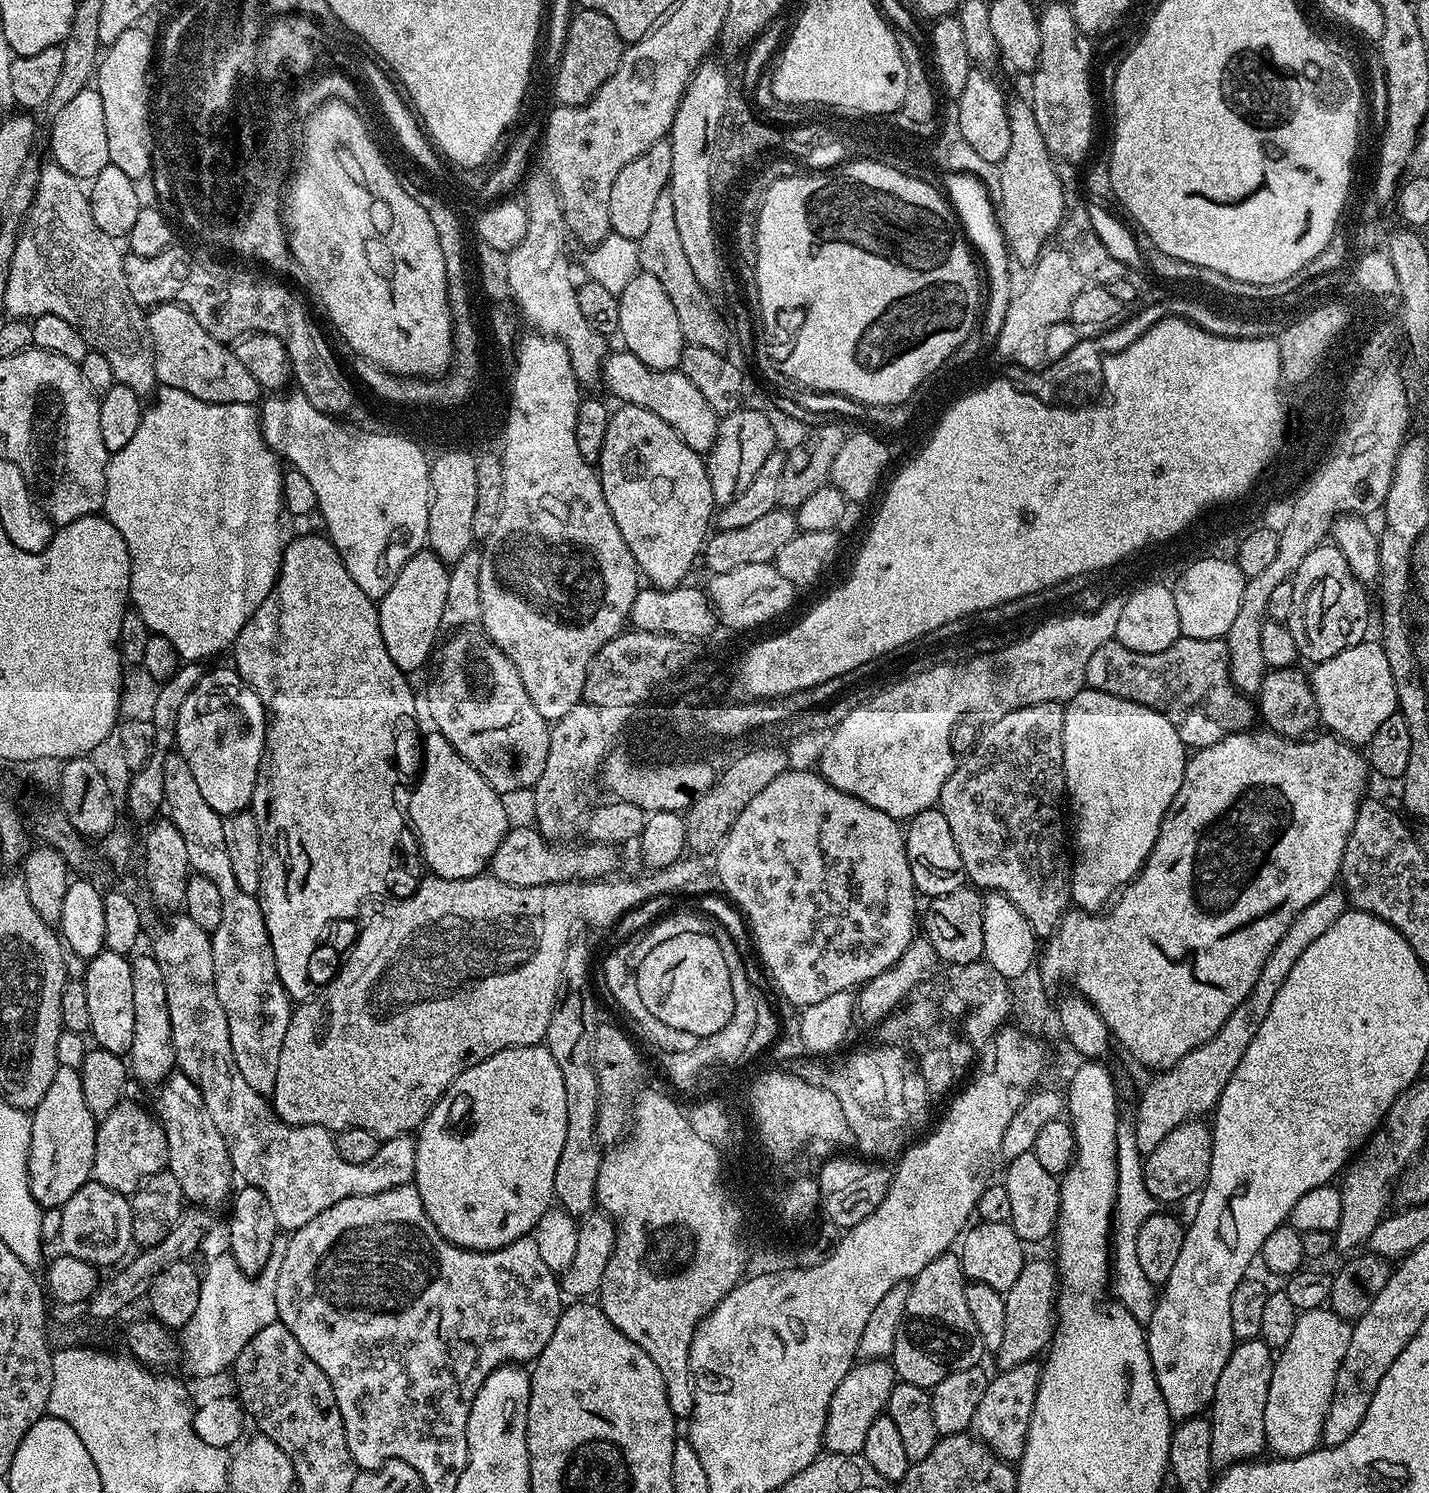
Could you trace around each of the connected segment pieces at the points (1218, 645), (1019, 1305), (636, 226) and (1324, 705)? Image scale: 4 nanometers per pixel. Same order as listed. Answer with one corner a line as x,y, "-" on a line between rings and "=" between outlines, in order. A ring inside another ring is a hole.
1181,636
1166,650
1158,654
1146,654
1138,650
1130,650
1122,646
1118,639
1111,639
1098,646
1094,654
1090,657
1090,662
1086,662
1086,674
1084,683
1096,692
1105,692
1108,696
1113,696
1113,701
1127,702
1132,706
1141,708
1152,708
1166,722
1170,722
1172,731
1181,742
1189,749
1199,750
1209,748
1218,742
1231,736
1233,732
1246,732
1253,727
1252,723
1257,723
1258,708
1252,704
1247,695
1238,691
1230,676
1230,654
1228,653
1227,639
1221,638
1211,640
1210,638
1190,638
=
1029,1259
1022,1274
1018,1274
1014,1286
1004,1293
1006,1306
1006,1330
1002,1337
1002,1346
994,1353
996,1368
1003,1370
1036,1360
1039,1352
1049,1347
1054,1331
1054,1313
1058,1308
1058,1273
1055,1263
=
667,139
654,142
654,146
634,158
634,162
626,162
626,166
618,170
614,186
610,186
609,229
629,242
639,242
642,234
646,234
647,228
657,219
656,207
660,204
660,195
665,195
671,173
672,145
=
1365,638
1360,643
1334,654
1334,658
1326,658
1315,665
1310,672
1312,693
1318,702
1320,711
1320,724
1331,735
1353,745
1367,745
1370,738
1374,738
1374,730
1386,722
1386,718
1397,715
1398,705
1396,691
1394,690
1394,674
1390,674
1390,662
1386,662
1384,647
1375,639

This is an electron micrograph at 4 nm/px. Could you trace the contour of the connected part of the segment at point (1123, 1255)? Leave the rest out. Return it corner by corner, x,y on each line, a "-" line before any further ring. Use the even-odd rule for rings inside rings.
1121,1111
1117,1117
1115,1128
1116,1169
1118,1170
1118,1186
1116,1187
1116,1204
1113,1212
1112,1235
1112,1280
1118,1288
1116,1294
1119,1303
1140,1324
1147,1325
1156,1307
1158,1288
1143,1273
1138,1259
1138,1232
1146,1219
1157,1215
1160,1202
1146,1188
1144,1163
1138,1150
1135,1115

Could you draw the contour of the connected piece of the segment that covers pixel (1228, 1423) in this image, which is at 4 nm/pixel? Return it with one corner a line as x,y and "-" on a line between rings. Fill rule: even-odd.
1259,1338
1241,1340
1233,1347
1230,1358
1222,1370
1222,1378
1218,1378
1216,1383
1214,1398
1210,1405
1210,1454
1217,1469
1223,1470
1231,1468
1233,1464
1255,1461
1261,1455
1259,1452
1265,1451
1266,1398
1270,1394
1273,1363
1273,1353

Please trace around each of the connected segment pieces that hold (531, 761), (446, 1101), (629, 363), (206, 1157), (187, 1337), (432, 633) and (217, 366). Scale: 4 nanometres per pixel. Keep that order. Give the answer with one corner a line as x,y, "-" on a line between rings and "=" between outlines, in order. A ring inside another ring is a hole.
460,630
443,644
440,652
440,669
428,688
428,716
433,720
435,731
441,732
454,746
454,750
495,792
507,794
519,788
531,789
542,778
542,769
546,766
546,754
550,750
549,721
534,710
534,702
526,694
522,680
518,678
518,670
500,650
492,645
492,641
480,630
=
531,1044
530,1046
522,1046
521,1048
507,1048
498,1054
494,1054
490,1058
486,1058
482,1062
478,1062
474,1066
470,1066
462,1074
458,1074
456,1081
451,1084
440,1096
440,1101
432,1107
430,1114
420,1125
418,1135
415,1137
416,1142
416,1161
414,1162
414,1170
416,1171
414,1183
418,1194
422,1198
422,1206
424,1212
430,1218
430,1222
434,1222
434,1226
438,1230
438,1234
442,1234
442,1238
446,1238
452,1244
458,1245
460,1248
466,1248
470,1252
493,1252
495,1248
504,1248
510,1242
515,1240
523,1240
535,1229
536,1224
542,1218
542,1214
547,1212
554,1204
554,1170
558,1170
558,1158
562,1155
562,1146
566,1146
566,1082
562,1082
562,1070
558,1070
558,1062
554,1062
554,1058
550,1054
547,1046
540,1044
=
609,351
602,365
602,384
608,387
609,394
617,396
617,401
637,404
658,414
658,418
671,426
682,442
690,446
690,450
707,454
716,441
718,417
714,410
710,410
706,398
702,398
702,394
691,384
690,378
686,378
679,370
659,372
646,366
633,352
619,351
=
176,1070
159,1085
156,1096
156,1108
159,1124
164,1128
169,1154
167,1171
178,1178
178,1186
182,1186
185,1201
209,1210
216,1210
220,1203
233,1195
232,1160
226,1150
226,1142
222,1134
218,1134
218,1126
214,1126
214,1118
210,1118
210,1110
206,1110
206,1102
202,1102
202,1094
190,1078
=
276,1239
266,1266
255,1277
244,1273
231,1254
214,1257
208,1269
203,1269
194,1318
187,1320
178,1332
178,1356
184,1359
184,1368
190,1375
216,1376
227,1364
228,1367
235,1365
242,1346
246,1346
262,1326
277,1323
276,1283
285,1254
285,1241
=
430,550
416,552
402,566
394,586
378,601
382,642
398,666
406,674
412,674
428,660
428,655
437,647
436,635
442,632
442,605
446,602
446,586
449,569
=
158,304
146,316
146,331
152,341
156,379
163,387
186,390
211,404
251,404
261,399
262,389
246,366
238,362
229,345
218,342
181,304
-
260,396
260,397
259,397
-
256,399
258,399
256,401

